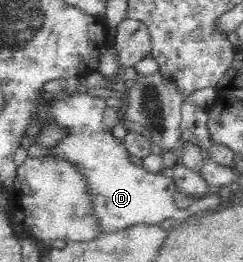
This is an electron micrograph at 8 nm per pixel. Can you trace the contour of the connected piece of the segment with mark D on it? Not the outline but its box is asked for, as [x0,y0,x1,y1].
[32,93,194,232]

